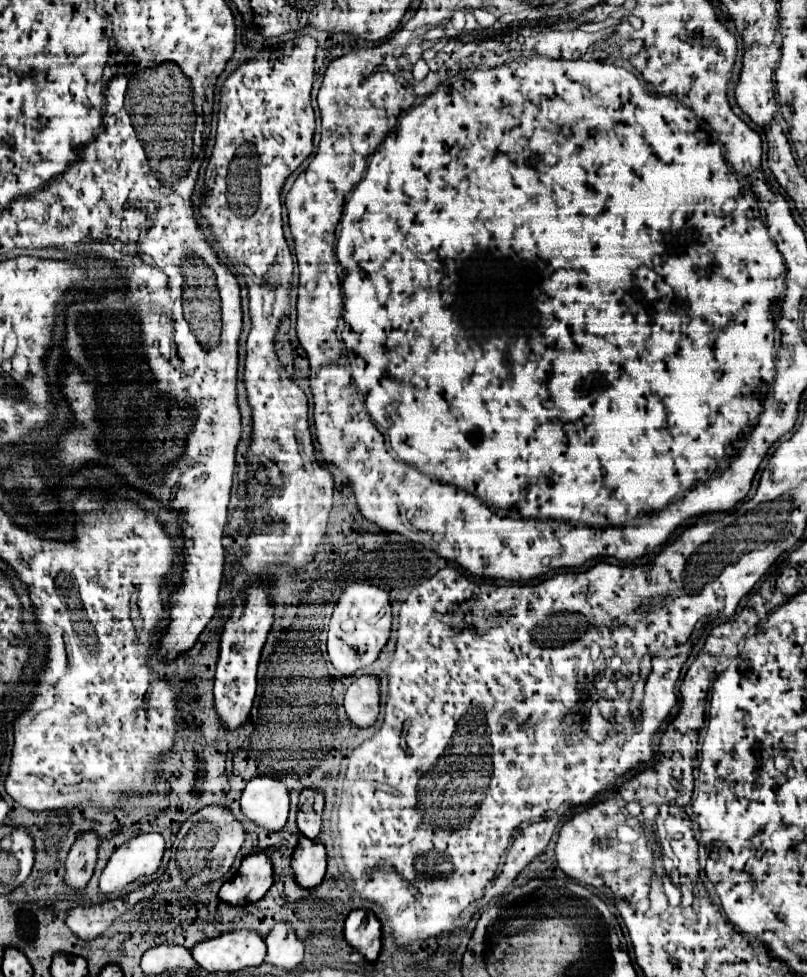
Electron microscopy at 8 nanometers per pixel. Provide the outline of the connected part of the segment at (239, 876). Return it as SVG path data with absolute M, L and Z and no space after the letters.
M261 854L247 856L237 874L227 880L219 890L219 900L231 906L243 906L243 904L255 904L255 900L261 900L267 890L273 884L273 866L269 858Z

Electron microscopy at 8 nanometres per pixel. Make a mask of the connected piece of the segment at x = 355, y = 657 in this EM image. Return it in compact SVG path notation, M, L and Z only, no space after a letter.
M365 582L349 584L341 594L341 598L337 600L337 606L329 622L327 652L331 664L343 676L351 676L363 666L373 664L389 638L389 630L391 630L389 596L381 588Z

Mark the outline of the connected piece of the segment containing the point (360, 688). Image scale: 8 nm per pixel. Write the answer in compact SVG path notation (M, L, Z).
M371 674L355 678L345 692L345 712L353 726L369 728L379 716L379 682Z

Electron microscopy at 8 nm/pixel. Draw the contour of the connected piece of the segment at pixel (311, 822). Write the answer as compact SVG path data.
M305 788L299 798L297 826L305 838L317 838L321 828L321 812L323 812L323 794L317 788Z

